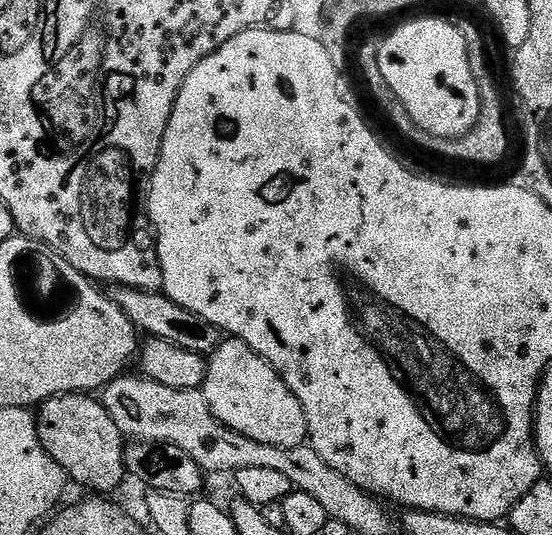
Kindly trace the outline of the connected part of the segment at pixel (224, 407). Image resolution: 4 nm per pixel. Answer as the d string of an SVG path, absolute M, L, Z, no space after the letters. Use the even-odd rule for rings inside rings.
M222 339L221 345L209 353L203 391L211 414L248 439L277 447L297 447L306 443L309 427L299 398L291 394L281 375L243 341Z

